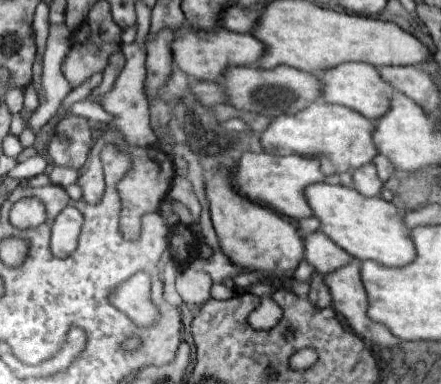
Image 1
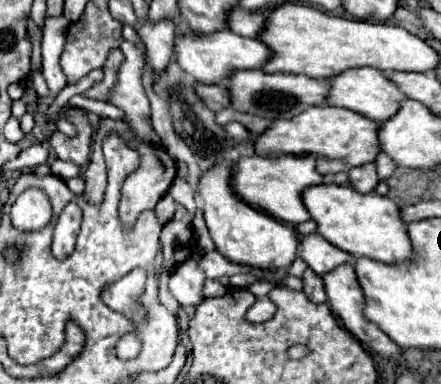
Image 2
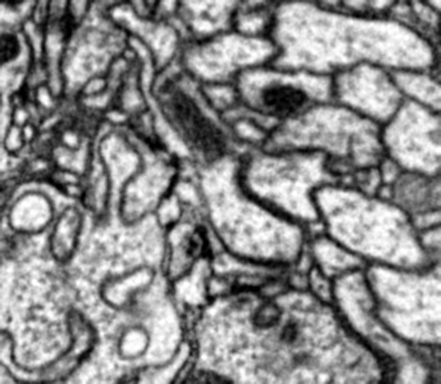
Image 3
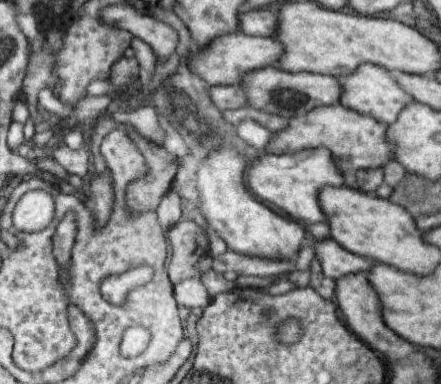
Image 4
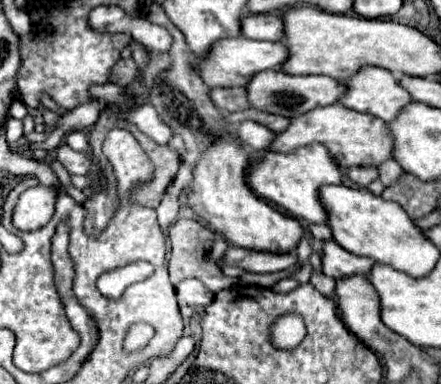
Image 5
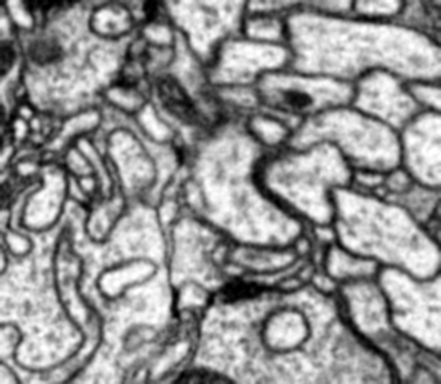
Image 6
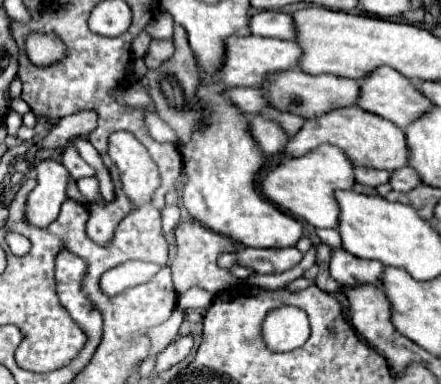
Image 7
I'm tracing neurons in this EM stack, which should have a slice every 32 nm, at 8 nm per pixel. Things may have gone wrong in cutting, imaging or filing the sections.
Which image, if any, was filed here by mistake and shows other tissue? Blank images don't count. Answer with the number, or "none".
none

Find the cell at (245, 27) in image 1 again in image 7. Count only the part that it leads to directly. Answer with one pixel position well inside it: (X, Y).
(279, 25)

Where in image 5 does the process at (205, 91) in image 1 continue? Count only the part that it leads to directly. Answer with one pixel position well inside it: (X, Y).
(235, 99)

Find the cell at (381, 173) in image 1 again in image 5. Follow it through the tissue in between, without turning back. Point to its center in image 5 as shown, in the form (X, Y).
(388, 171)

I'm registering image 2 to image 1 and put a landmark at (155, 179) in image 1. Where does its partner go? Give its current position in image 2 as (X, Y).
(155, 178)

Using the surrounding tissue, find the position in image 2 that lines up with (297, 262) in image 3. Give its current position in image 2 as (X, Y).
(291, 262)

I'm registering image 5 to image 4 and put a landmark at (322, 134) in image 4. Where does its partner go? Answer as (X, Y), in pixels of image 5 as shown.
(316, 132)

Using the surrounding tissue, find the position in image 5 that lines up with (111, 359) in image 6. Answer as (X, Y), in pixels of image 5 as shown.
(113, 357)

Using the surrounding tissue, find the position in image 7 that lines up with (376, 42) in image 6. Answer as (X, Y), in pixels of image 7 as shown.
(377, 39)

